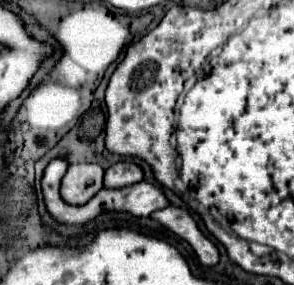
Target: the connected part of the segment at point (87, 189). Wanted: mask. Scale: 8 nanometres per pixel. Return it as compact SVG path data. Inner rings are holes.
M71 164L61 182L61 196L67 204L85 204L103 188L103 168L99 164Z

